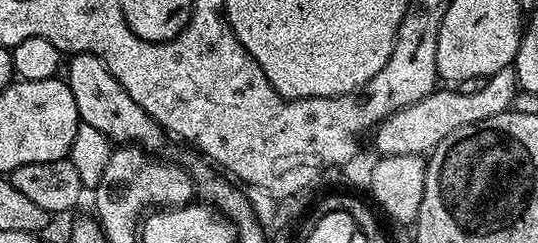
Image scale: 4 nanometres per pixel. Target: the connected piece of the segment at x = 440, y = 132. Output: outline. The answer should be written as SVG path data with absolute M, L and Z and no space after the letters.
M514 66L501 69L487 76L485 86L474 93L457 93L454 89L436 89L431 94L421 97L413 105L393 113L374 128L375 147L380 156L384 155L421 155L426 156L435 150L441 140L461 129L465 125L477 125L477 121L489 121L497 113L511 110L515 92L520 90L515 76Z

